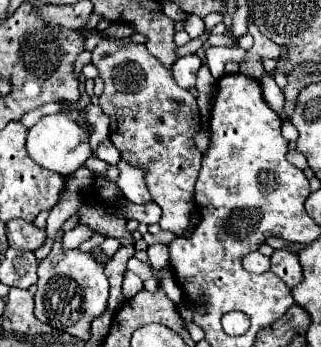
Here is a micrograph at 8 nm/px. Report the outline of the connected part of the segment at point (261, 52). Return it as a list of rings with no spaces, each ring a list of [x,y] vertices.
[[[249,19],[249,33],[254,38],[253,46],[248,50],[251,57],[264,56],[274,60],[278,60],[281,57],[280,46],[265,37],[258,27],[253,25],[251,19]]]

